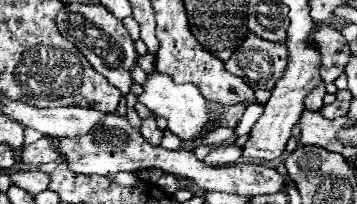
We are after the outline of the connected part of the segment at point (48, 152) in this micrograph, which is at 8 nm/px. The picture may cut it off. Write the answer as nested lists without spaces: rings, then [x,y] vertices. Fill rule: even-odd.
[[[41,137],[39,141],[35,141],[31,145],[23,145],[21,153],[19,153],[19,163],[27,169],[37,169],[43,163],[59,161],[59,155],[53,149],[53,145],[55,145],[55,141],[49,137]]]

